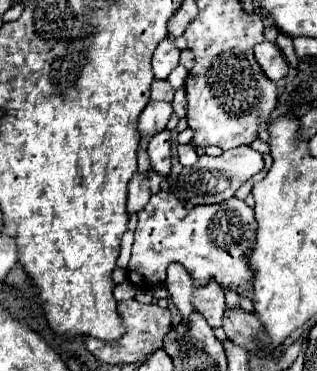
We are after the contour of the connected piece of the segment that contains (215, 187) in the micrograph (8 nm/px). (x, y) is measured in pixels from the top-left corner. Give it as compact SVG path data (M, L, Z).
M236 147L228 149L218 157L208 157L207 154L198 157L198 161L192 167L184 167L178 175L178 179L172 183L168 179L162 179L160 189L162 191L174 191L180 201L192 203L192 205L212 205L222 203L230 199L240 185L244 185L250 177L254 177L258 171L264 169L264 159L258 151L252 147Z

